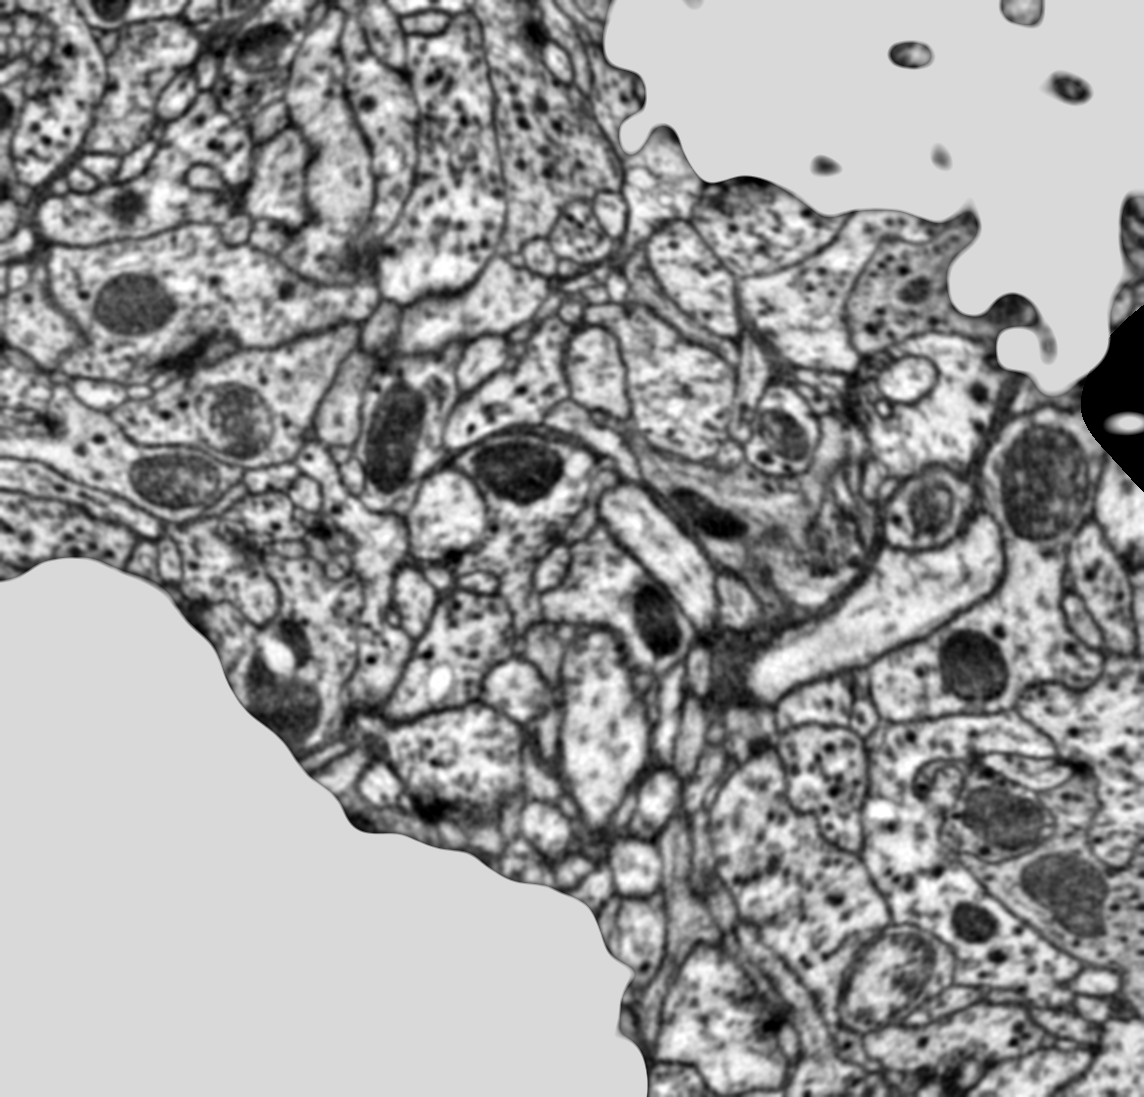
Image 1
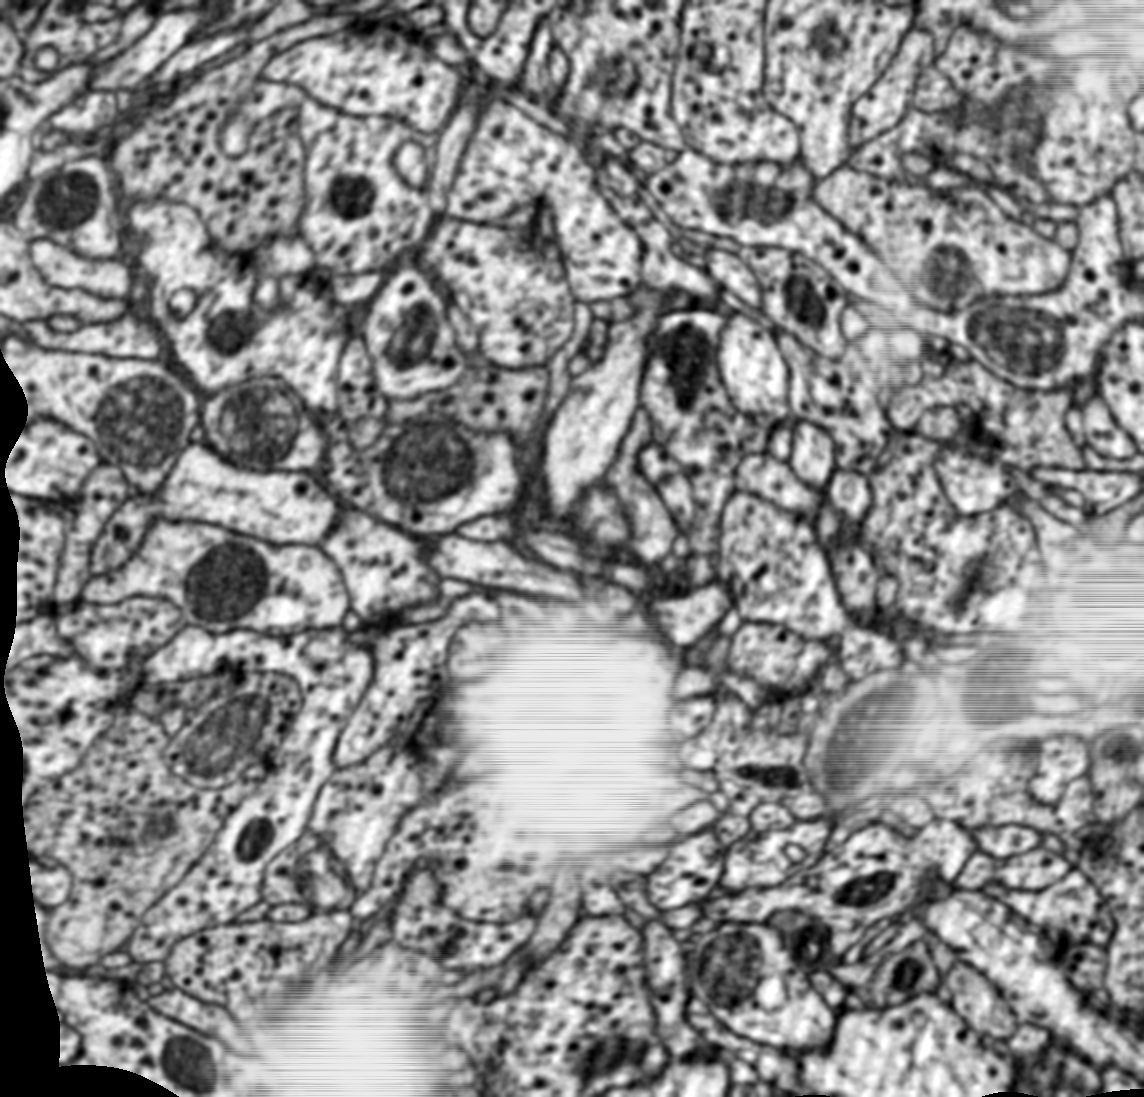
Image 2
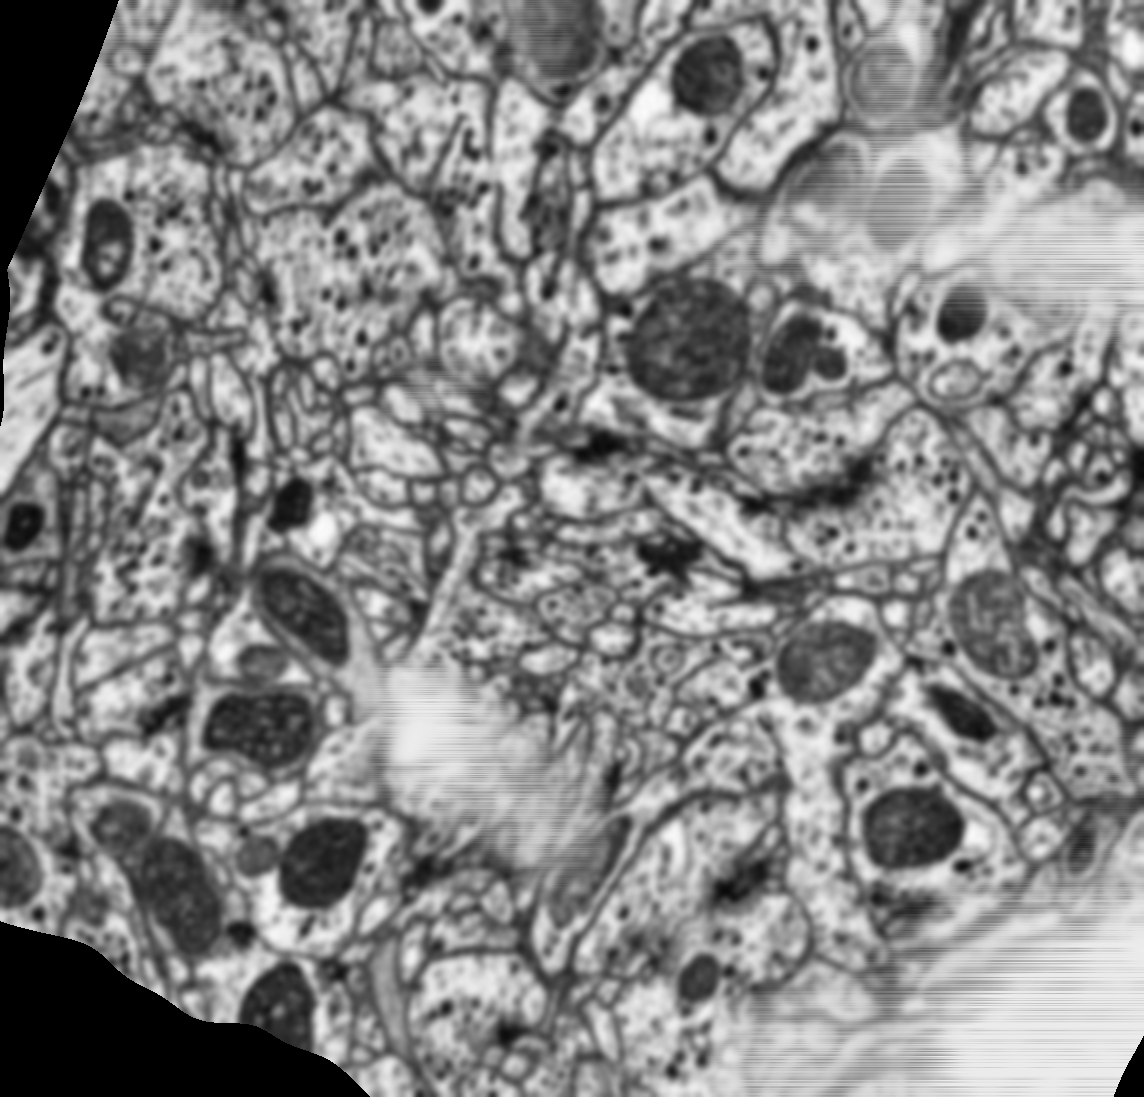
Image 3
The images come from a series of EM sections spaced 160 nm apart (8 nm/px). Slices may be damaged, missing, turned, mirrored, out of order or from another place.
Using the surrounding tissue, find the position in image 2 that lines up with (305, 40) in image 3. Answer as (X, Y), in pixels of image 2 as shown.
(312, 959)

